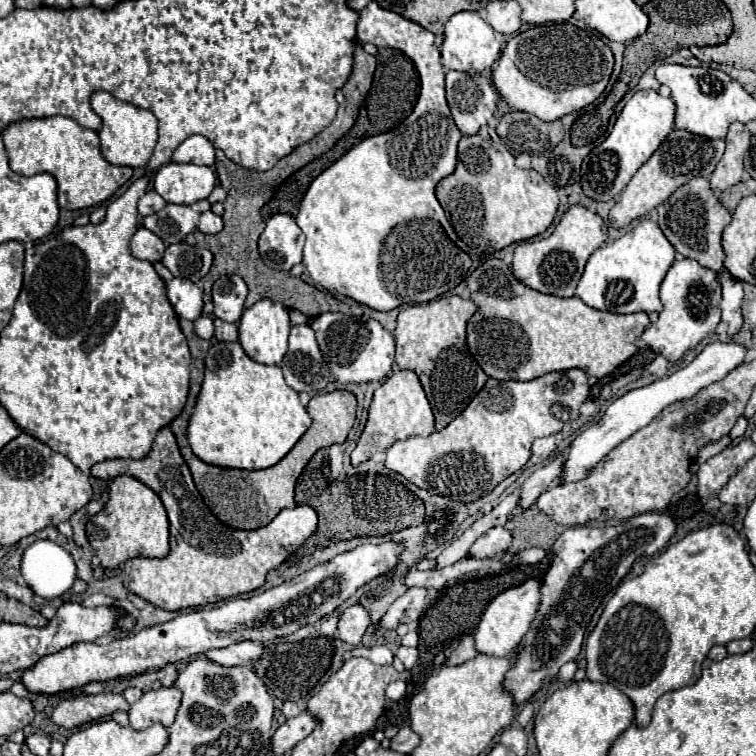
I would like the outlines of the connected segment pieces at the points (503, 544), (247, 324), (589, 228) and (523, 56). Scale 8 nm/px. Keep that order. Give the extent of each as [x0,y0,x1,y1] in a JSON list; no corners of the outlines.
[[469,527,513,557],[239,299,291,365],[511,205,607,297],[493,23,613,121]]

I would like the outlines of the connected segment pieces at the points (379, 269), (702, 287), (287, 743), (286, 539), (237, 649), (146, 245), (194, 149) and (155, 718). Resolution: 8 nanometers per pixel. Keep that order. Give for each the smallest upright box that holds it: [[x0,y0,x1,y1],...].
[[295,1,471,311],[641,259,721,361],[271,711,317,755],[91,427,317,611],[207,641,265,667],[131,227,165,263],[175,135,215,165],[129,687,181,731]]

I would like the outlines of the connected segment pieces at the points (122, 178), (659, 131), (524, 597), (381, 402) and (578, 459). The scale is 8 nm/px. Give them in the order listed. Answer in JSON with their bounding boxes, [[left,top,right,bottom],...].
[[3,117,133,211],[581,89,675,201],[475,579,541,657],[351,371,433,465],[561,343,747,483]]

